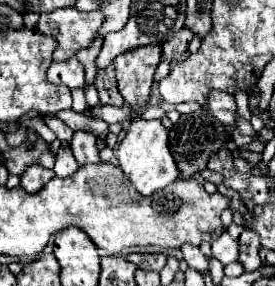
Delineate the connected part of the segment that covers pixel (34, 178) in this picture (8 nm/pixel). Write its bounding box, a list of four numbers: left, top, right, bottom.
[20,165,54,193]

